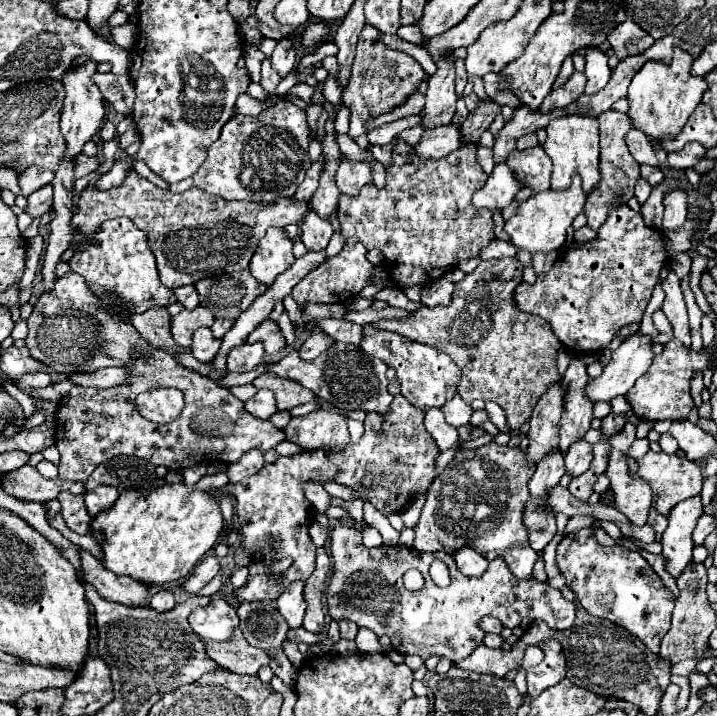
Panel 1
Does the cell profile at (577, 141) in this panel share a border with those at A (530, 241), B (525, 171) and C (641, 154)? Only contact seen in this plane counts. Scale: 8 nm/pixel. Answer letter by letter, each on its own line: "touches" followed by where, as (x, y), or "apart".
A: touches (570, 184)
B: touches (551, 164)
C: apart

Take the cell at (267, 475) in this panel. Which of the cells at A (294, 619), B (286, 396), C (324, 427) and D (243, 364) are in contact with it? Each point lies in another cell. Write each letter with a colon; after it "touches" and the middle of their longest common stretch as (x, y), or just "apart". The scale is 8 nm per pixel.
A: touches (287, 587)
B: apart
C: touches (317, 449)
D: apart

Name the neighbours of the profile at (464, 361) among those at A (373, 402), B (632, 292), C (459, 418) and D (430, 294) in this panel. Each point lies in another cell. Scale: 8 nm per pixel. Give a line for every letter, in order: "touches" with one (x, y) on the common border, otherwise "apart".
A: apart
B: touches (536, 314)
C: touches (463, 398)
D: touches (442, 304)

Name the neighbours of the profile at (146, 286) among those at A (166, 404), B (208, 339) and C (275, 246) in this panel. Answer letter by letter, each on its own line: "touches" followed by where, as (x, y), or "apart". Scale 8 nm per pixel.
A: apart
B: apart
C: apart

